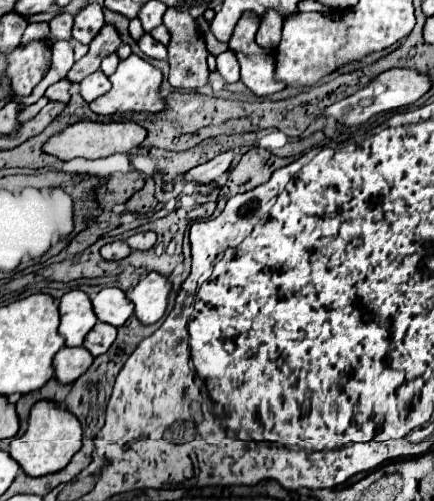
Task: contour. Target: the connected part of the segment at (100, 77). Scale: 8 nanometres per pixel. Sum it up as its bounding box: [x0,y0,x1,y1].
[80,70,112,102]

